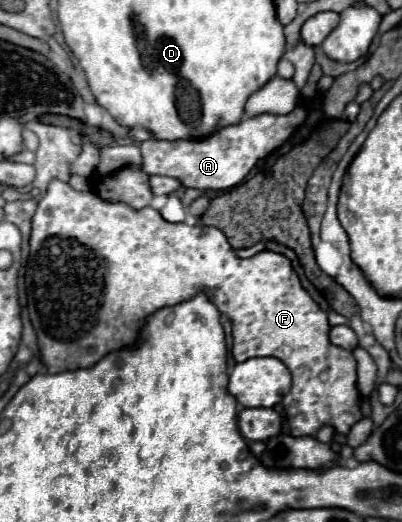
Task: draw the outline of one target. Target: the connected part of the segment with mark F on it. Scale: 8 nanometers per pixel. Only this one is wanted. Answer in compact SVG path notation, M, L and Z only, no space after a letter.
M53 179L47 187L45 197L39 201L37 205L37 213L35 213L35 225L31 229L31 255L29 255L29 263L27 263L27 273L25 273L25 283L27 283L27 297L29 297L29 317L31 323L37 331L37 339L39 339L39 349L41 349L41 359L47 365L47 369L51 373L61 373L61 371L71 371L77 367L93 367L97 361L101 361L107 353L111 351L119 351L125 347L131 347L137 343L137 339L141 337L139 333L143 331L147 317L153 315L155 311L163 309L163 307L171 307L171 305L179 305L183 301L193 299L199 293L205 293L207 299L219 309L219 313L225 313L233 325L233 359L237 363L247 361L251 357L275 357L281 363L287 365L287 369L291 371L293 377L293 385L291 391L283 397L283 409L287 413L287 421L289 421L289 429L293 437L313 437L321 427L331 425L337 433L347 435L349 429L353 427L353 423L363 419L361 413L361 393L357 389L357 361L353 357L351 351L339 349L335 345L331 345L329 341L329 323L327 323L327 313L319 309L319 305L309 297L309 293L301 287L299 277L295 275L295 271L291 269L291 263L287 257L273 253L273 251L261 251L249 259L239 259L227 237L223 235L223 231L219 231L217 227L205 227L205 225L195 225L189 227L185 223L169 223L165 221L159 211L155 211L153 207L143 207L143 209L133 209L125 203L105 203L99 195L87 191L75 191L73 187L69 187L69 183L63 183L59 179Z

